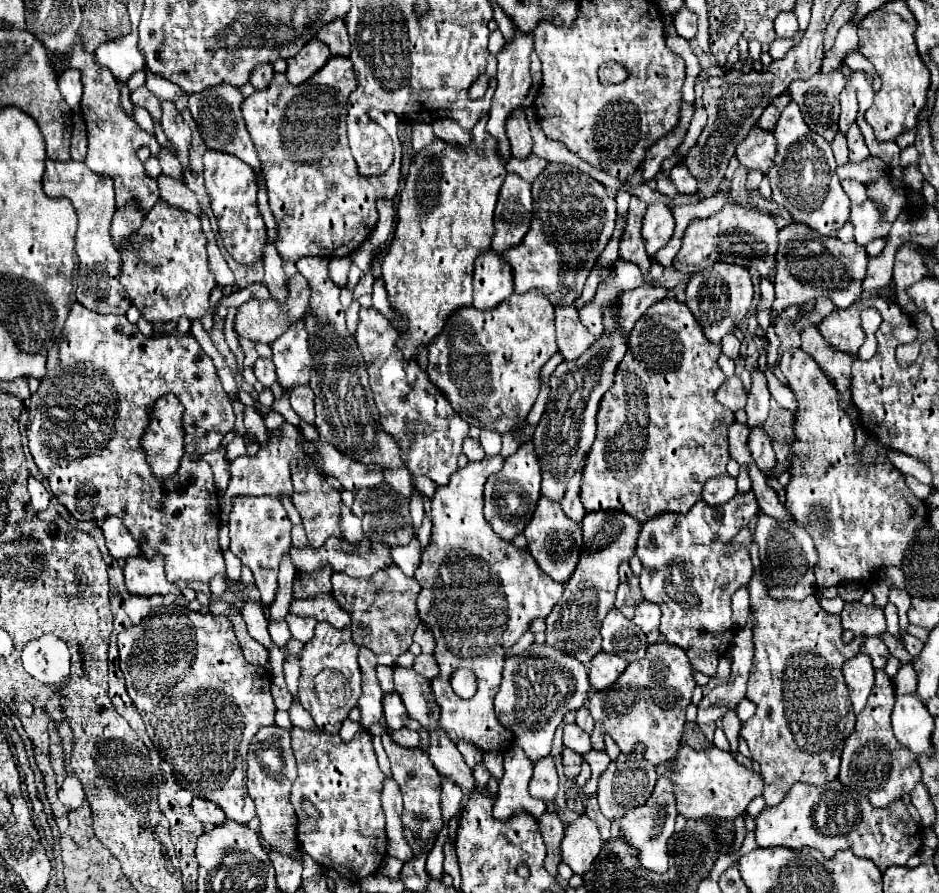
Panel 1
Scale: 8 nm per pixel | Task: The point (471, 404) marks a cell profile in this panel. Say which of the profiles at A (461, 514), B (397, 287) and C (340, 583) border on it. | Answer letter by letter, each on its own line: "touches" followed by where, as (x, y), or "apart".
A: apart
B: touches (444, 323)
C: apart

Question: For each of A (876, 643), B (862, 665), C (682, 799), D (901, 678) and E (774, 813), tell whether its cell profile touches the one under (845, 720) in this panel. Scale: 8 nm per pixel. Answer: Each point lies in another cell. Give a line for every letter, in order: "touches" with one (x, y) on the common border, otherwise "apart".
A: touches (859, 645)
B: touches (846, 684)
C: touches (763, 782)
D: apart
E: touches (804, 783)

